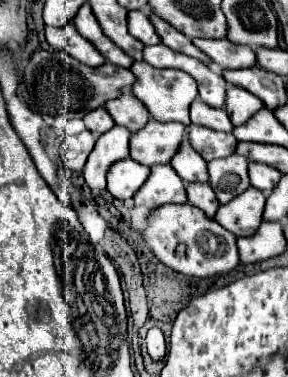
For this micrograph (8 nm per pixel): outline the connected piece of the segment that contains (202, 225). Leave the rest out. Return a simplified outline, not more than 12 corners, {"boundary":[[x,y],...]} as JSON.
{"boundary":[[192,204],[154,208],[140,232],[174,272],[240,264],[236,236]]}

